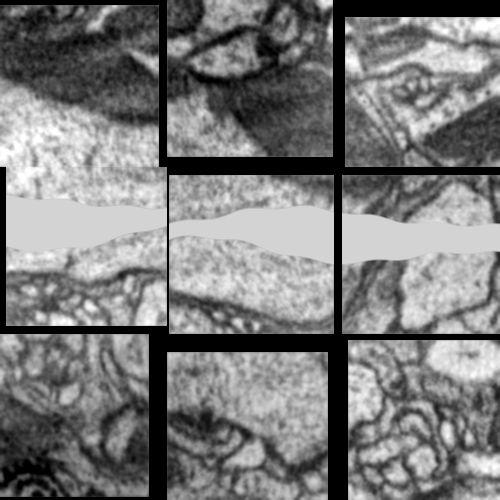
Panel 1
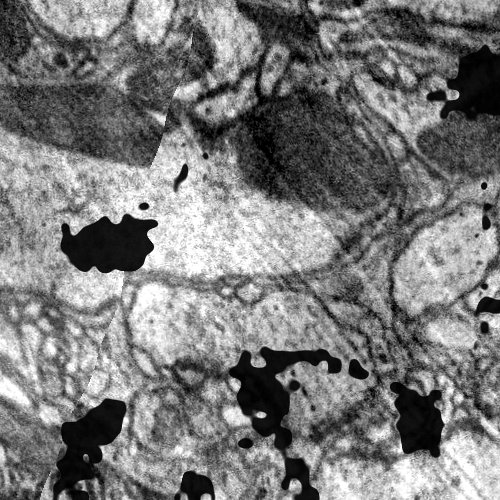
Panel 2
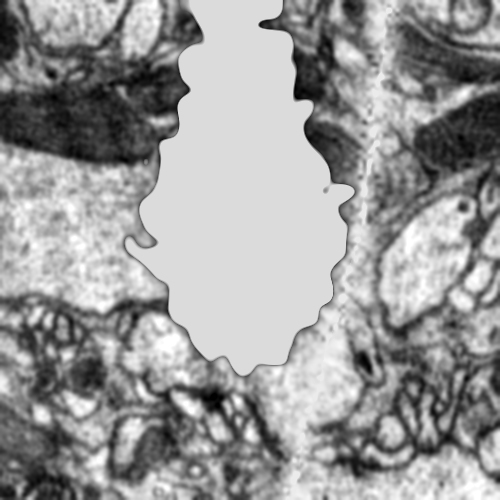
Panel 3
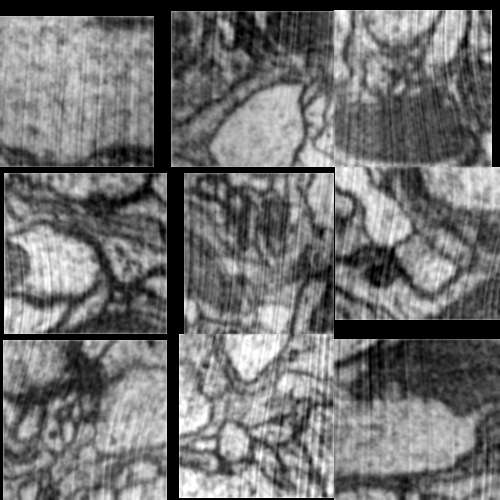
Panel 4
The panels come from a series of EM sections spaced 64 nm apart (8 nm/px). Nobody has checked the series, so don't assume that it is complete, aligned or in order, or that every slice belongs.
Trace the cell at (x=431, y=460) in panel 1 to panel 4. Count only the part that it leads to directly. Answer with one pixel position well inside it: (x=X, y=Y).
(x=235, y=444)

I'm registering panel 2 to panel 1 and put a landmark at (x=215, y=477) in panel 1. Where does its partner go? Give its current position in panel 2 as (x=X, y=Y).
(x=226, y=422)

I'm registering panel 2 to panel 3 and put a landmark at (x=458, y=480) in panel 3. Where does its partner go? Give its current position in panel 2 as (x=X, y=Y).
(x=476, y=471)

